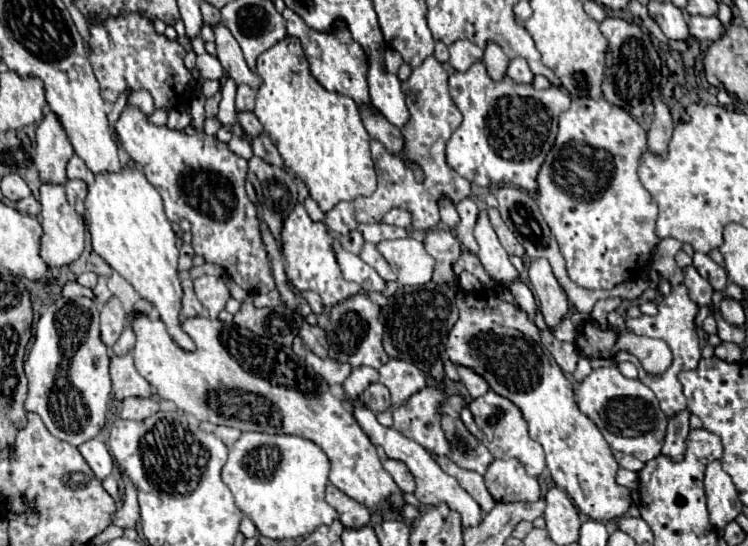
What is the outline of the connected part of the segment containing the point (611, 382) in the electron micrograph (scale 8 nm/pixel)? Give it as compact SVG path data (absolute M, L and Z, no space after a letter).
M603 366L593 370L575 390L579 410L589 416L603 438L611 446L611 450L619 450L623 454L631 454L641 462L649 462L657 458L665 440L667 416L659 408L651 390L639 380L625 378L617 366Z

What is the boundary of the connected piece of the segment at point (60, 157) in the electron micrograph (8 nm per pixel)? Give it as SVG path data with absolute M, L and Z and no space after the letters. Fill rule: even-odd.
M51 110L45 112L45 118L37 126L37 156L35 166L39 170L39 176L43 182L55 182L63 184L65 178L65 166L73 156L73 146L67 138L67 132L63 130L63 124Z

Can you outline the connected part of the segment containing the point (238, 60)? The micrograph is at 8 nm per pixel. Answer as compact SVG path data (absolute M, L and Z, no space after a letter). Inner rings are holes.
M215 26L215 44L217 44L217 58L221 62L221 66L225 68L225 72L229 74L229 78L235 80L235 84L247 84L253 90L257 90L263 80L249 70L249 66L245 64L243 52L239 50L237 40L233 38L233 34L223 26Z

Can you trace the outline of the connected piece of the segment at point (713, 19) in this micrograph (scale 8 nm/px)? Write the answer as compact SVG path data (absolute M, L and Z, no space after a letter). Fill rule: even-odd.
M691 16L689 34L697 40L717 40L723 34L723 24L717 16Z

